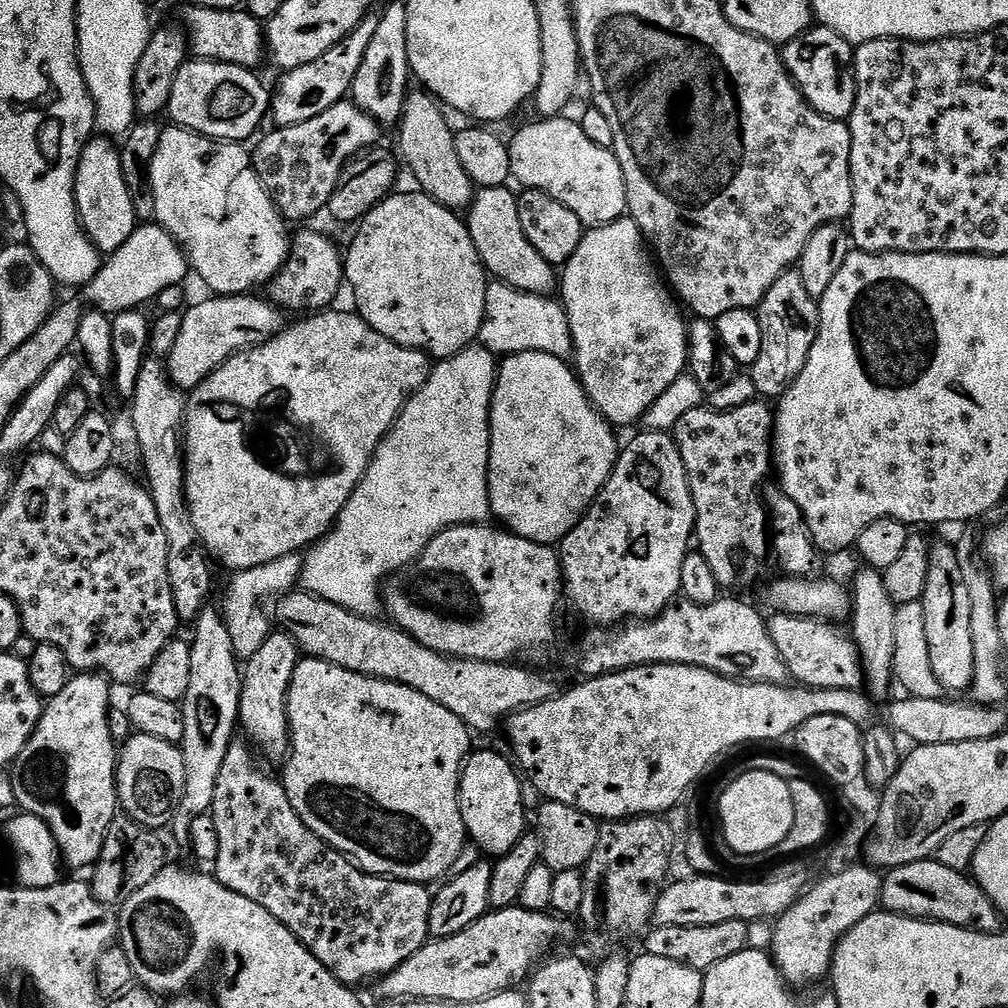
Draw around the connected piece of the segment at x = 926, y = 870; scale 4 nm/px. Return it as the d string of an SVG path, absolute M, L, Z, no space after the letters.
M929 858L910 862L906 866L889 868L882 876L882 890L880 891L880 903L889 912L897 916L912 916L915 920L934 920L938 924L949 924L959 928L971 928L974 932L994 933L1001 931L1002 917L1000 911L986 898L986 894L979 888L971 875L959 872L948 864L936 860L940 858Z

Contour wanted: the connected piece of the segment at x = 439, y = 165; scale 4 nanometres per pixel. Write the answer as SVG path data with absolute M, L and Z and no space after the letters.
M409 91L404 101L404 110L398 117L401 152L399 155L407 171L409 168L413 178L420 183L417 184L419 191L425 196L431 196L442 206L453 210L467 209L478 189L470 174L462 170L462 162L456 149L456 132L444 121L445 109L427 91L424 92Z

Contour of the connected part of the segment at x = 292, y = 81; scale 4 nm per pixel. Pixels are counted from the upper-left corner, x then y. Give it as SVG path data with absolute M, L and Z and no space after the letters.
M369 14L342 42L330 46L322 58L314 58L314 62L306 62L297 68L287 69L270 100L270 116L276 119L279 127L289 128L302 122L310 122L320 114L326 114L336 104L345 103L349 99L354 82L354 74L358 74L358 66L362 66L362 58L366 58L366 50L370 50L370 41L378 30L379 15Z

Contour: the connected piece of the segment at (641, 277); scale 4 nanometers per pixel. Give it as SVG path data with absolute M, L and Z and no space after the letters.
M621 218L585 231L578 250L574 250L568 263L563 265L558 292L564 295L562 305L572 326L576 368L581 382L588 387L589 398L612 424L643 421L650 406L679 376L685 375L689 367L690 324L684 321L685 313L677 297L662 279L642 230L631 218Z

